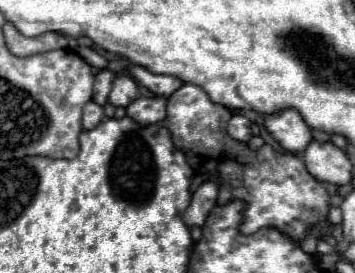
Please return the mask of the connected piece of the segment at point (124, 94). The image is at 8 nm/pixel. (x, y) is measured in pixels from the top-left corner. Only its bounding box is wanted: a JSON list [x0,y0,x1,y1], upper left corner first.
[108,74,138,106]

